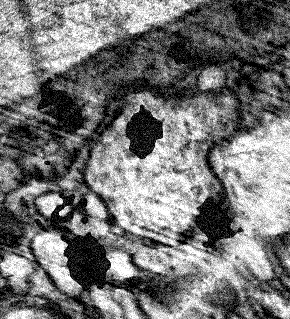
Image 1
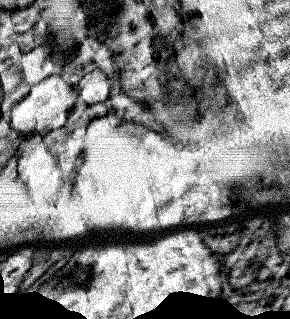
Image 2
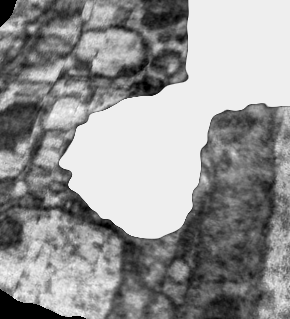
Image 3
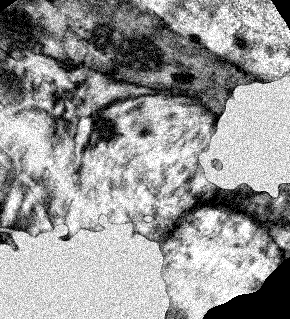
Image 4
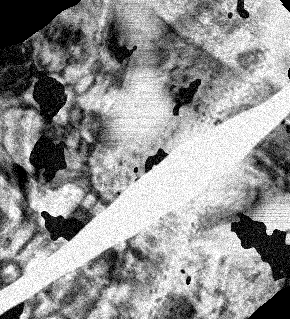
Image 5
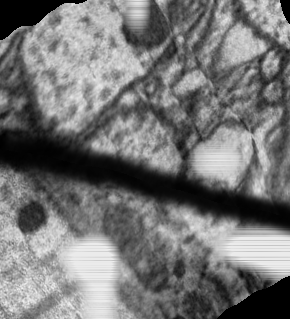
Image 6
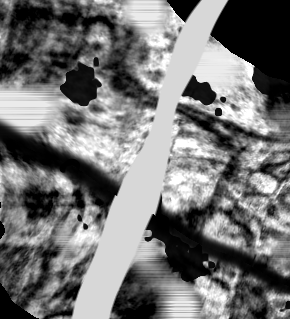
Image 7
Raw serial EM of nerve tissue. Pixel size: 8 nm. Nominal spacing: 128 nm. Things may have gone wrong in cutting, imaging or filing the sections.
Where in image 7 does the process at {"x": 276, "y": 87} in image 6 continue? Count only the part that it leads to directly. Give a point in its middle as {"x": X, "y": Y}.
{"x": 282, "y": 268}

